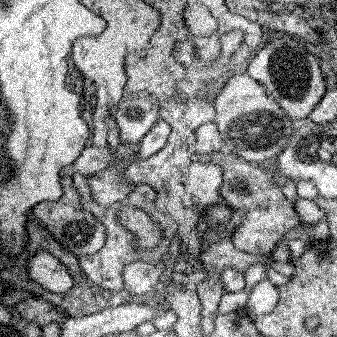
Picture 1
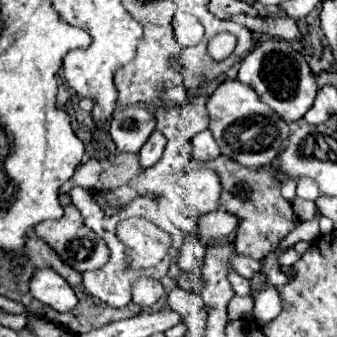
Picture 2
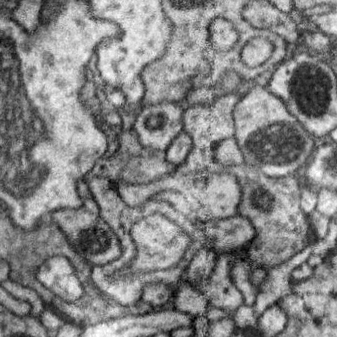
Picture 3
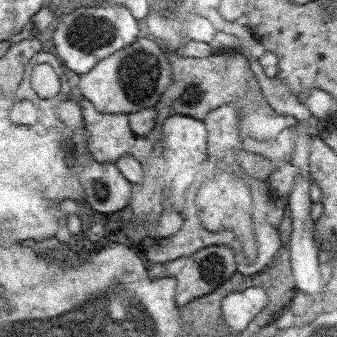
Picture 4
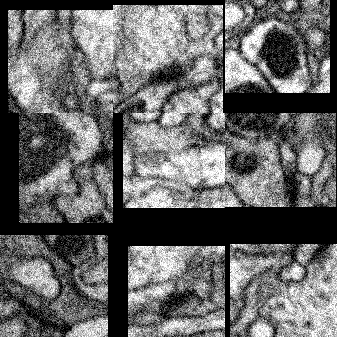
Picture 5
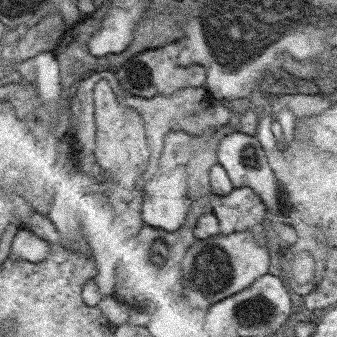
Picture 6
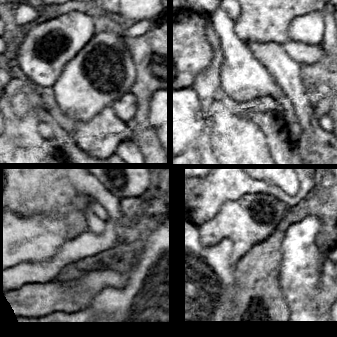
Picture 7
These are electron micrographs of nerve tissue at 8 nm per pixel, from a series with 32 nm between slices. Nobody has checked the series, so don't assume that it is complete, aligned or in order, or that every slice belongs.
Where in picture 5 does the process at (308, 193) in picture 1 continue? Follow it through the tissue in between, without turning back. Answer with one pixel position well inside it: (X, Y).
(311, 153)

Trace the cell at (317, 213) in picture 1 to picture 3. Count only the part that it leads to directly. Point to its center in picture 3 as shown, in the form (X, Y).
(319, 222)

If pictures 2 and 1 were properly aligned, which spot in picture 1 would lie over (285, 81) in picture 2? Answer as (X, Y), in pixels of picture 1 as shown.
(293, 79)

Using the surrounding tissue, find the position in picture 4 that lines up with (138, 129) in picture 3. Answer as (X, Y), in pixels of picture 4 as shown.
(107, 208)

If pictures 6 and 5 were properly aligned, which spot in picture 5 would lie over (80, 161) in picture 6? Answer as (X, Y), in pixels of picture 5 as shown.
(184, 294)

